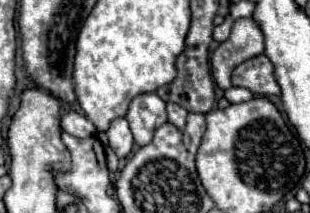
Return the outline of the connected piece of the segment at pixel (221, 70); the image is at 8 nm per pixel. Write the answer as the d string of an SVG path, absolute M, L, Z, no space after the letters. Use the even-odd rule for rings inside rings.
M239 18L231 28L231 36L211 54L211 72L221 90L231 88L231 72L237 64L263 52L263 32L255 28L255 20Z

